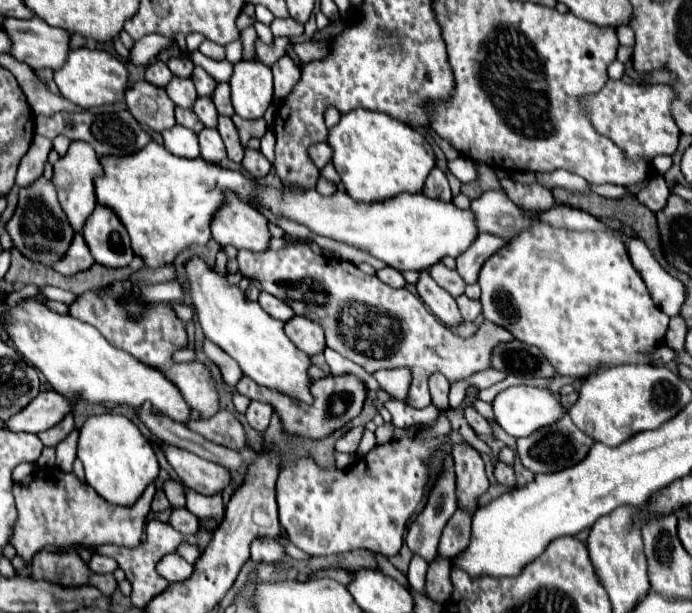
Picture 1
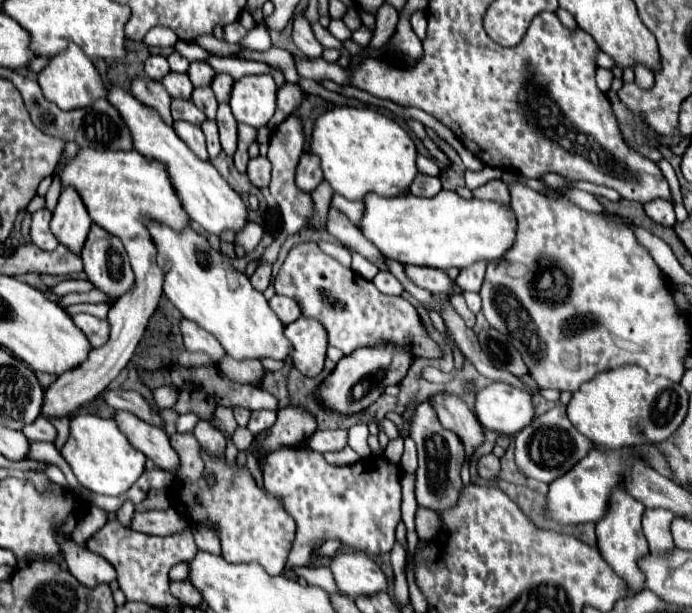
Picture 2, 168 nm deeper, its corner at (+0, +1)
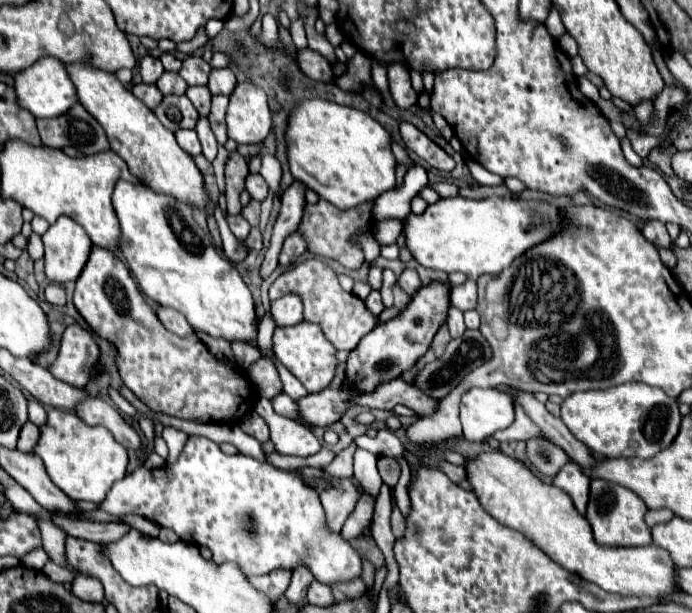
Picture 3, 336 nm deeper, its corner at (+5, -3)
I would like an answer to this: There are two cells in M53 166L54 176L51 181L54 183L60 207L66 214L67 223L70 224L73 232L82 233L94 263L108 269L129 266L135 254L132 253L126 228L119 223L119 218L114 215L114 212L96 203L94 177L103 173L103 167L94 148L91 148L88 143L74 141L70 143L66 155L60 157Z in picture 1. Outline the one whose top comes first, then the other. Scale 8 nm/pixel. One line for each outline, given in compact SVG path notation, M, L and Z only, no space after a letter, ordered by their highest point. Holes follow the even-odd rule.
M74 141L70 143L66 155L60 157L53 166L54 176L51 181L54 183L60 207L66 214L67 223L70 224L73 232L76 234L82 233L86 219L89 219L95 206L97 206L94 193L94 177L103 173L99 156L96 155L94 148L90 147L90 144Z
M97 204L86 219L82 235L94 263L118 269L126 268L133 261L135 254L127 230L109 208Z

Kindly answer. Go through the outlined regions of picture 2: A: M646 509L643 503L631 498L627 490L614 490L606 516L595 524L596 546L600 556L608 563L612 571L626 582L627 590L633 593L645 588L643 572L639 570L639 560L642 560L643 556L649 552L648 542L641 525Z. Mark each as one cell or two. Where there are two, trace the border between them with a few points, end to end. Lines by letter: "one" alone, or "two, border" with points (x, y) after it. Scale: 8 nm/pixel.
A: one

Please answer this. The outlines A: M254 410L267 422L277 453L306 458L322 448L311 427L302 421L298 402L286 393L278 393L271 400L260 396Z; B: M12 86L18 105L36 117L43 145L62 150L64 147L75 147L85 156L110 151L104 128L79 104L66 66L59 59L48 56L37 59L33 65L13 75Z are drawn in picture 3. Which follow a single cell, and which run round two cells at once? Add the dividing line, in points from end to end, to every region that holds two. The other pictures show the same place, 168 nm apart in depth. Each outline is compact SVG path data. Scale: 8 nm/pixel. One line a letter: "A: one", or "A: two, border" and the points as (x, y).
A: two, border (271, 400), (271, 406), (278, 414), (303, 424)
B: two, border (78, 102), (75, 102), (61, 114), (53, 117), (36, 118)

